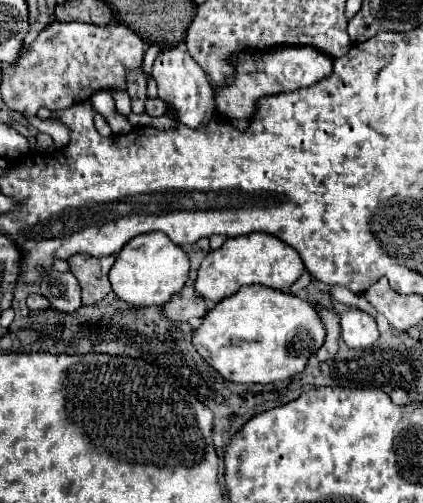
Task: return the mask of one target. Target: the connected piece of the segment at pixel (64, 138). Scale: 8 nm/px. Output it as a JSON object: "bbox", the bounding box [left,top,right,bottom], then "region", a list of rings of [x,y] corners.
{"bbox":[28,118,70,148],"region":[[[28,118],[28,123],[34,126],[34,128],[38,128],[40,132],[48,132],[52,136],[56,148],[68,146],[68,142],[70,142],[70,128],[66,124],[62,124],[58,120],[46,120],[46,122],[42,122],[38,118]]]}

